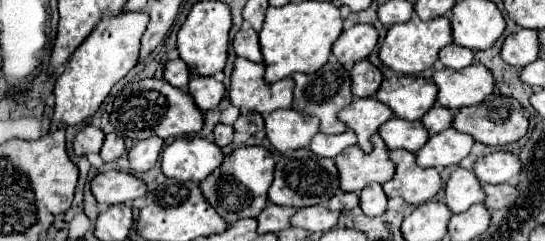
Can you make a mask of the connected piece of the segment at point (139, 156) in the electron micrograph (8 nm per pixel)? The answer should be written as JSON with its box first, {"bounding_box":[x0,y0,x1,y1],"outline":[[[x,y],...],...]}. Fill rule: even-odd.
{"bounding_box":[127,136,163,172],"outline":[[[153,136],[147,140],[139,140],[127,154],[129,158],[129,166],[133,172],[147,172],[155,166],[155,162],[159,160],[163,148],[163,140]]]}

